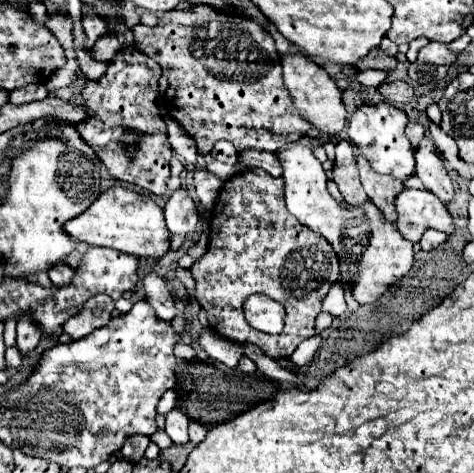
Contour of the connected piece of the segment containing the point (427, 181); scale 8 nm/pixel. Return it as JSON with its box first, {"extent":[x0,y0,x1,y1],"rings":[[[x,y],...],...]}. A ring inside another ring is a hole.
{"extent":[416,137,454,205],"rings":[[[424,137],[416,149],[416,175],[444,205],[452,201],[454,189],[450,175],[438,157],[436,145],[428,137]]]}

